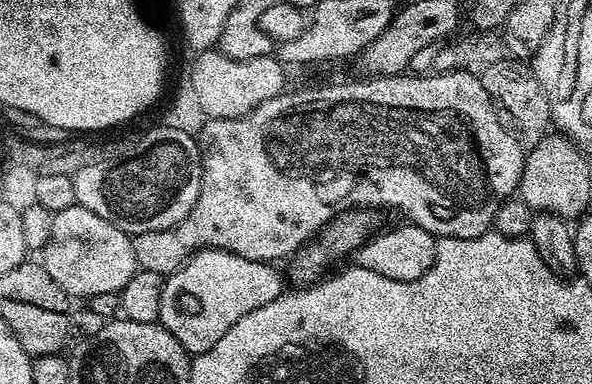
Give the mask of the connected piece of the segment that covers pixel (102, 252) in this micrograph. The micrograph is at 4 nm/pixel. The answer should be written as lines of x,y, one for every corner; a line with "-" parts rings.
78,205
61,209
53,214
53,233
41,252
41,266
69,297
80,295
88,301
97,293
118,293
137,270
131,240
132,236
89,209

